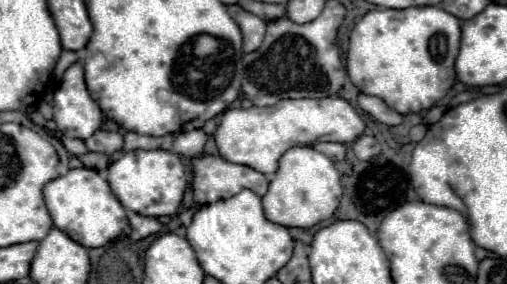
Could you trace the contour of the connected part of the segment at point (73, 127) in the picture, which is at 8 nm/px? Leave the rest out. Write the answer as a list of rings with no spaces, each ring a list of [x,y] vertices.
[[[82,63],[70,65],[66,69],[66,73],[64,73],[62,85],[54,95],[54,121],[56,121],[58,129],[64,135],[74,137],[74,139],[88,139],[102,125],[102,111],[100,111],[98,103],[88,95],[86,81],[84,81],[84,65]]]

